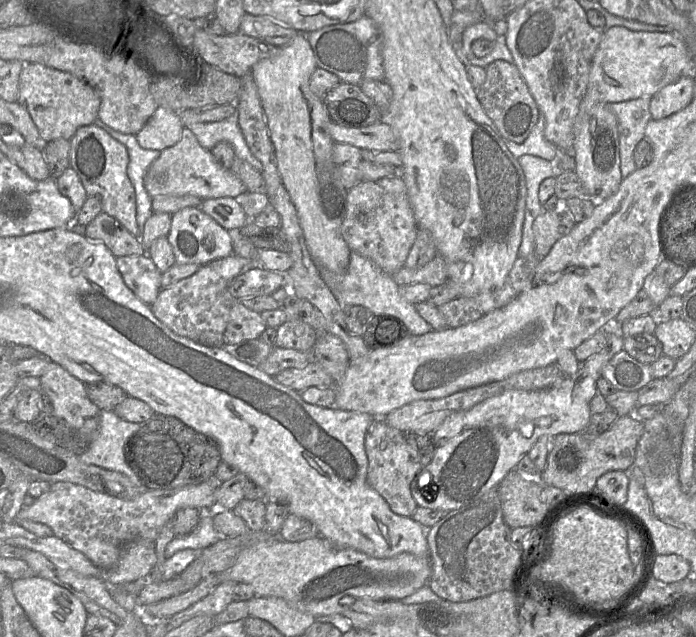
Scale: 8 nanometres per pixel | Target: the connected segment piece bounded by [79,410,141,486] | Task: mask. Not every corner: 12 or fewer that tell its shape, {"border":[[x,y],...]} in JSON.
{"border":[[100,411],[96,438],[80,461],[140,479],[124,446],[141,427]]}

